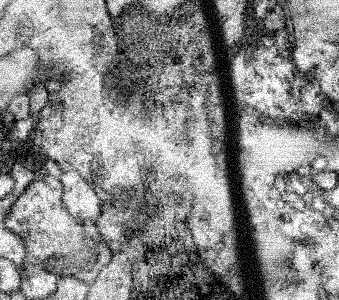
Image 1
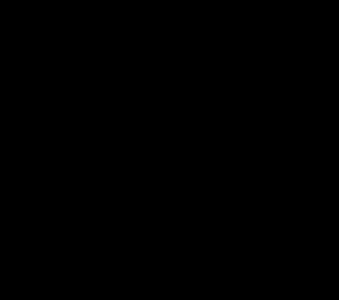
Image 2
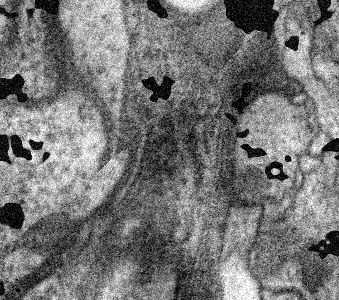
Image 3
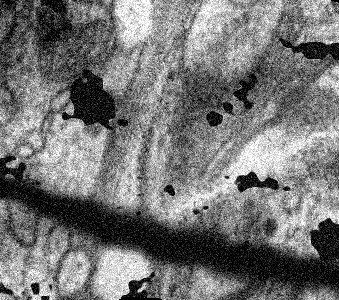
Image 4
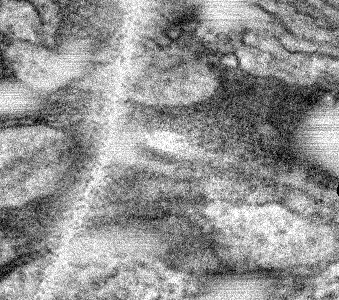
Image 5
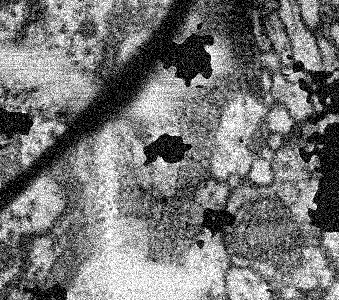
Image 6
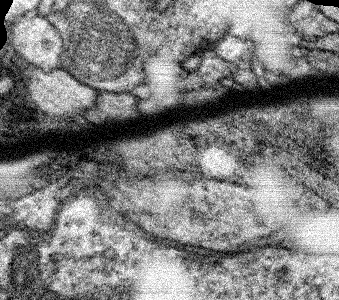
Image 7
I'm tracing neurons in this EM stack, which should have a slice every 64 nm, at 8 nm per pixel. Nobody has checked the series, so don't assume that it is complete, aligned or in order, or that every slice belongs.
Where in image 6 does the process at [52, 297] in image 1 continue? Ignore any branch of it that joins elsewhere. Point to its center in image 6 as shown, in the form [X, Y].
[251, 297]

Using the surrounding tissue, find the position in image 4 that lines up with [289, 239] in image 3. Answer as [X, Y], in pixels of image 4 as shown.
[71, 54]

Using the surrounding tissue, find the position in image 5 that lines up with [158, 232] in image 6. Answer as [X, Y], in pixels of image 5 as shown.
[67, 120]

